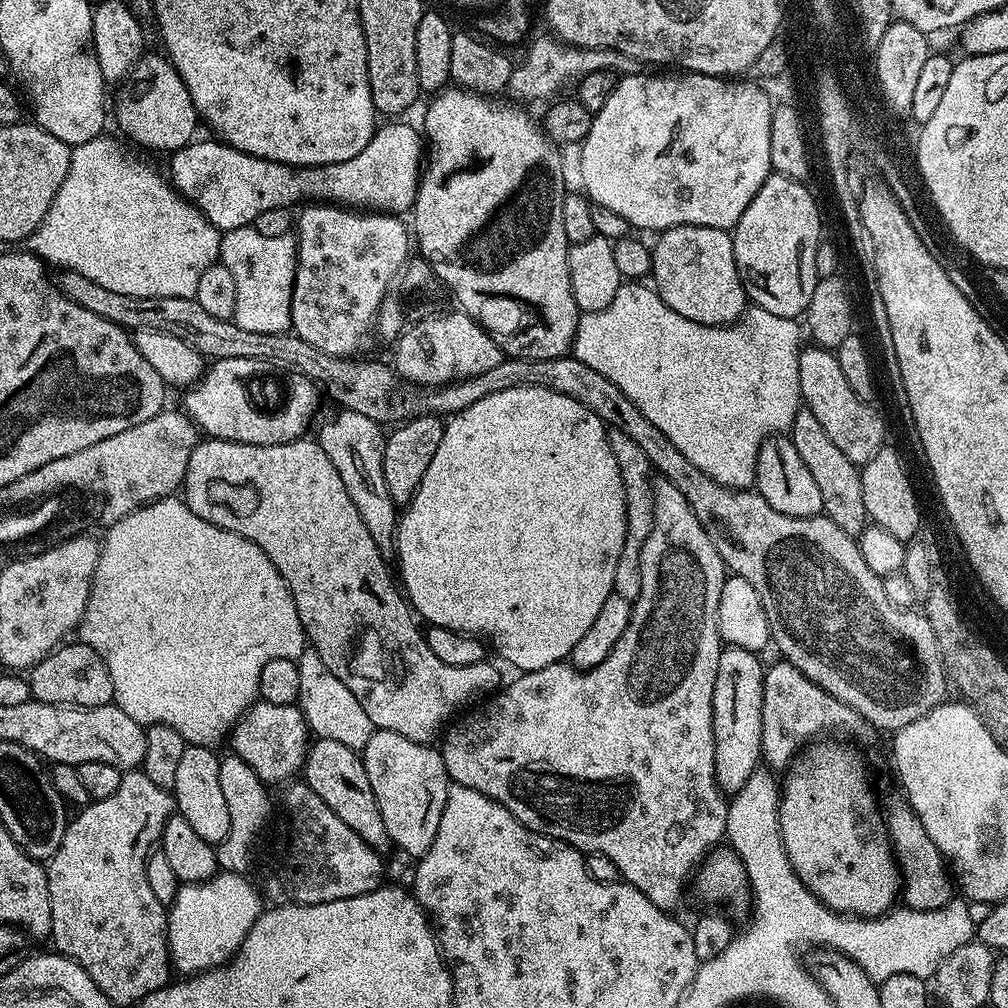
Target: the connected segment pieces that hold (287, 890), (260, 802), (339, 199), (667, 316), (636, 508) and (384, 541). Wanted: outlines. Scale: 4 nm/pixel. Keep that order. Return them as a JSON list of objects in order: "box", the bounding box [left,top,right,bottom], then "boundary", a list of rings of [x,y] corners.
[{"box":[266,782,384,906],"boundary":[[[292,782],[284,790],[284,808],[288,811],[289,822],[304,829],[289,842],[284,861],[268,880],[266,896],[272,899],[271,903],[276,906],[321,904],[361,896],[381,887],[383,880],[380,879],[384,876],[381,853],[362,842],[362,838],[358,838],[358,834],[354,834],[354,830],[350,830],[350,826],[346,826],[346,822],[342,822],[342,818],[338,818],[307,784]]]},{"box":[215,754,272,873],"boundary":[[[235,754],[225,755],[220,761],[218,778],[222,781],[222,794],[230,810],[230,834],[221,844],[215,845],[216,857],[220,868],[225,872],[247,873],[252,864],[252,847],[256,839],[264,832],[268,824],[268,815],[272,812],[272,800],[268,797],[269,785],[258,778],[258,774],[242,758]]]},{"box":[167,122,426,233],"boundary":[[[384,122],[377,127],[376,133],[370,138],[370,142],[366,142],[366,146],[362,149],[362,154],[354,154],[354,158],[346,158],[346,162],[334,162],[333,164],[317,164],[315,166],[293,166],[291,164],[279,164],[273,160],[263,160],[257,156],[246,154],[242,150],[232,148],[219,139],[200,140],[187,144],[185,148],[180,148],[177,152],[171,153],[170,160],[172,165],[169,166],[167,175],[170,177],[170,183],[185,200],[194,205],[204,217],[212,223],[215,228],[219,228],[221,233],[234,230],[236,227],[246,227],[255,225],[258,214],[263,214],[265,210],[274,210],[275,208],[291,209],[292,204],[299,205],[301,202],[331,202],[341,206],[355,208],[357,210],[371,210],[373,212],[387,212],[389,214],[404,214],[411,209],[413,202],[416,201],[416,191],[420,185],[420,174],[422,171],[422,161],[426,156],[426,140],[422,135],[419,127],[411,128],[408,124],[400,124],[404,122]]]},{"box":[570,282,802,490],"boundary":[[[624,282],[621,283],[618,294],[614,294],[614,302],[610,302],[610,306],[606,306],[606,310],[585,312],[581,315],[570,352],[582,362],[586,362],[586,366],[598,370],[598,374],[610,378],[610,382],[614,382],[614,386],[618,386],[618,390],[622,390],[622,394],[626,394],[626,398],[630,398],[630,402],[634,402],[634,406],[638,406],[638,410],[642,410],[642,414],[646,414],[646,418],[650,418],[650,422],[654,422],[654,426],[658,426],[658,430],[662,430],[662,434],[666,434],[666,438],[670,438],[670,442],[674,442],[674,446],[678,446],[678,450],[682,450],[682,454],[686,454],[686,458],[690,458],[690,462],[694,462],[694,466],[698,466],[698,470],[702,470],[702,474],[714,478],[714,482],[727,488],[748,490],[756,482],[756,463],[762,442],[767,436],[787,433],[802,407],[800,383],[798,382],[798,358],[802,347],[802,341],[800,341],[802,328],[801,325],[799,328],[796,324],[799,323],[791,316],[770,314],[770,310],[762,310],[755,306],[749,307],[744,315],[733,324],[710,326],[702,322],[690,322],[690,318],[682,318],[682,314],[670,310],[670,306],[666,306],[666,302],[662,302],[660,293],[656,291],[655,287],[644,282]]]},{"box":[608,428,654,601],"boundary":[[[608,428],[608,441],[610,450],[614,450],[618,470],[622,470],[622,482],[626,490],[626,542],[622,542],[622,555],[618,557],[618,567],[614,570],[612,590],[621,598],[633,601],[642,590],[642,546],[646,546],[646,538],[650,538],[650,530],[654,526],[652,505],[654,469],[652,463],[648,461],[646,450],[642,450],[642,446],[634,442],[634,438],[622,434],[622,430]]]},{"box":[319,410,398,557],"boundary":[[[336,410],[333,416],[322,420],[319,421],[320,448],[326,458],[334,462],[334,470],[338,470],[342,486],[346,486],[346,494],[350,494],[350,502],[358,506],[358,514],[362,514],[362,523],[365,524],[366,530],[370,530],[374,546],[378,546],[384,557],[391,557],[396,550],[398,505],[390,498],[390,490],[386,490],[386,474],[382,474],[385,429],[378,422],[374,422],[374,418],[366,418],[366,414],[347,410]]]}]

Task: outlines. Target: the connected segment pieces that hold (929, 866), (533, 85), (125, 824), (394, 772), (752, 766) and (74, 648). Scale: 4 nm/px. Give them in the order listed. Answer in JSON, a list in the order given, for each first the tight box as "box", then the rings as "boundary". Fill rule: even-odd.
[{"box":[886,799,954,910],"boundary":[[[907,799],[892,800],[886,808],[886,831],[902,873],[902,900],[914,910],[938,910],[946,906],[954,896],[954,880],[944,855],[930,842],[926,826],[916,816],[916,811],[908,805]]]},{"box":[506,35,641,102],"boundary":[[[551,35],[540,36],[532,44],[532,53],[524,61],[517,63],[510,74],[510,82],[506,96],[512,102],[528,102],[524,100],[551,101],[555,92],[560,92],[567,86],[568,80],[578,82],[586,74],[595,72],[611,72],[625,76],[635,76],[641,71],[640,61],[632,56],[622,54],[609,48],[575,48],[573,44],[565,44],[559,38]]]},{"box":[47,770,174,1006],"boundary":[[[142,770],[124,772],[122,786],[110,798],[94,800],[81,807],[71,817],[62,834],[62,846],[47,861],[50,914],[52,915],[51,943],[61,956],[69,956],[106,994],[113,1006],[134,1006],[146,994],[169,983],[168,913],[166,906],[154,898],[150,882],[146,882],[148,857],[159,845],[160,835],[174,814],[174,797],[166,788],[154,786]]]},{"box":[362,728,450,858],"boundary":[[[382,728],[366,742],[362,759],[366,778],[370,778],[370,790],[374,790],[378,810],[382,810],[382,822],[386,822],[393,845],[413,858],[425,856],[438,834],[450,783],[439,751],[427,743],[406,738],[402,732]]]},{"box":[714,646,766,794],"boundary":[[[731,646],[725,647],[718,658],[718,678],[714,678],[714,774],[718,786],[726,794],[742,790],[746,778],[762,764],[762,694],[766,664],[760,659],[757,653]]]},{"box":[27,642,114,708],"boundary":[[[82,642],[72,643],[61,644],[27,673],[32,699],[67,708],[93,708],[113,703],[114,682],[110,682],[110,670],[98,650]]]}]

